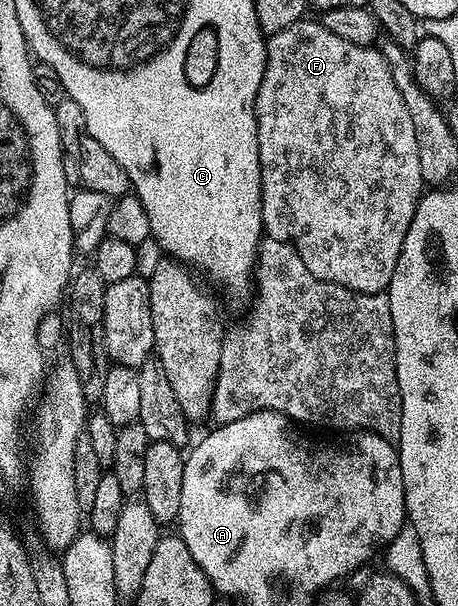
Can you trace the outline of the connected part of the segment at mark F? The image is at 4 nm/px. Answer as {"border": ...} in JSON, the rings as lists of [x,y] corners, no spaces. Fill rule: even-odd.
{"border":[[[310,17],[299,19],[298,22],[280,29],[275,35],[266,39],[266,68],[264,77],[260,81],[260,89],[254,96],[254,116],[258,122],[258,156],[262,174],[262,226],[265,234],[271,239],[291,243],[296,253],[300,253],[300,261],[308,265],[308,273],[312,273],[317,279],[365,295],[383,294],[392,281],[392,273],[396,269],[404,237],[408,233],[408,225],[416,213],[418,200],[424,194],[424,184],[420,173],[416,129],[412,129],[412,117],[408,117],[408,105],[404,105],[404,97],[400,97],[400,89],[396,89],[392,69],[382,56],[381,50],[373,46],[352,45],[352,41],[336,37],[336,33],[323,27],[321,22],[314,20],[313,23]]]}

